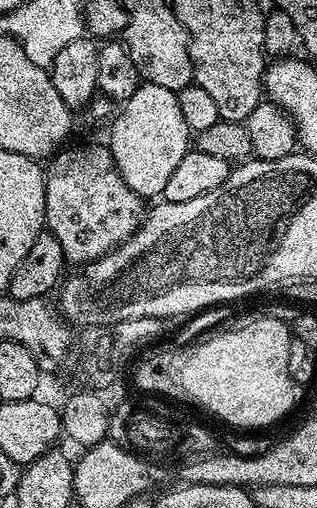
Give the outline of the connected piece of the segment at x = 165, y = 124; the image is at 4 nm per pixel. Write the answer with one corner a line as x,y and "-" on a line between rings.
146,83
140,84
132,97
122,102
119,114
114,114
115,122
111,125
111,141
109,140
109,148
113,159
117,163
117,171
121,171
121,179
129,185
129,187
144,199
150,197
158,198
165,191
165,183
177,168
177,163
181,163
181,159
185,159
185,155
189,151
189,146
193,141
191,129
185,123
185,118
181,115
181,103
179,95
173,91
169,91
169,87
157,87

